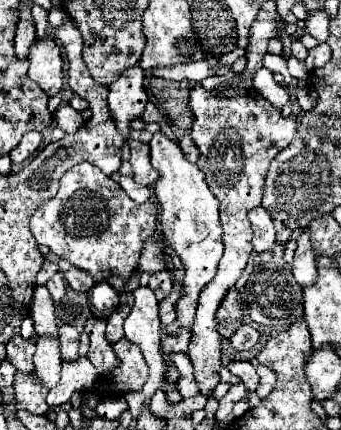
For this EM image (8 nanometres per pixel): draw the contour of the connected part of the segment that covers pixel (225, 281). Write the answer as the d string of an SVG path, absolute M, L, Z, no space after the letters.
M195 84L195 88L191 90L189 106L195 116L191 138L201 152L197 166L203 170L209 190L219 200L219 218L223 226L223 246L225 246L225 254L221 256L215 278L199 294L199 306L193 322L189 354L187 354L193 362L195 378L199 382L201 394L209 396L219 384L219 368L221 368L223 338L217 332L215 314L225 294L235 286L237 278L243 274L243 268L247 266L249 254L253 250L253 230L251 230L247 212L261 204L263 184L265 184L269 164L285 146L291 144L297 130L297 120L295 116L283 118L281 112L273 108L259 94L217 98L217 96L205 94L205 90L199 84Z

